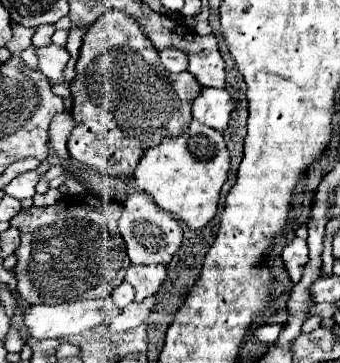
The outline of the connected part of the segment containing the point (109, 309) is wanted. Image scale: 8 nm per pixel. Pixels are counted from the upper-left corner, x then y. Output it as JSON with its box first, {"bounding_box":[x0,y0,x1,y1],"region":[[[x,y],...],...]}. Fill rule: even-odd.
{"bounding_box":[25,297,121,339],"region":[[[111,297],[95,299],[95,301],[71,301],[71,303],[59,303],[59,305],[35,305],[27,311],[25,323],[35,339],[59,339],[63,335],[77,335],[83,329],[91,329],[95,325],[107,323],[115,315],[119,315],[121,309],[111,303]]]}

